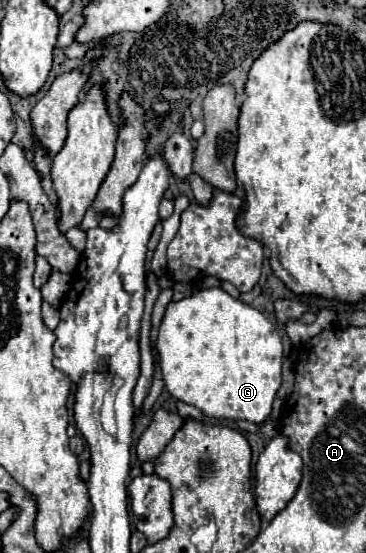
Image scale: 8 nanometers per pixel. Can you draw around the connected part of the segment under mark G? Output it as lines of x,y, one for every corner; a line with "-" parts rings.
204,288
188,298
170,302
158,328
156,350
166,390
174,398
196,406
210,418
248,420
260,424
270,416
272,400
282,382
282,340
276,326
240,298
232,298
222,288

